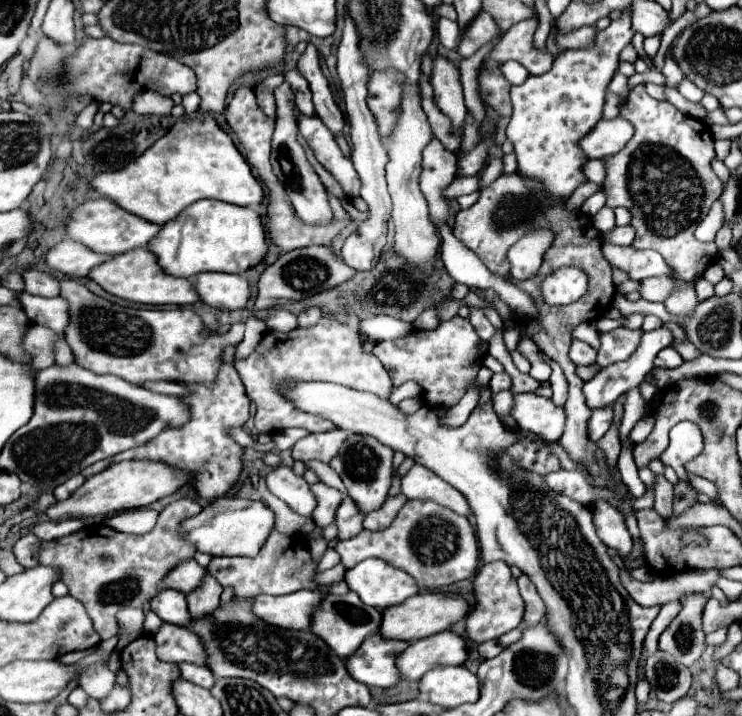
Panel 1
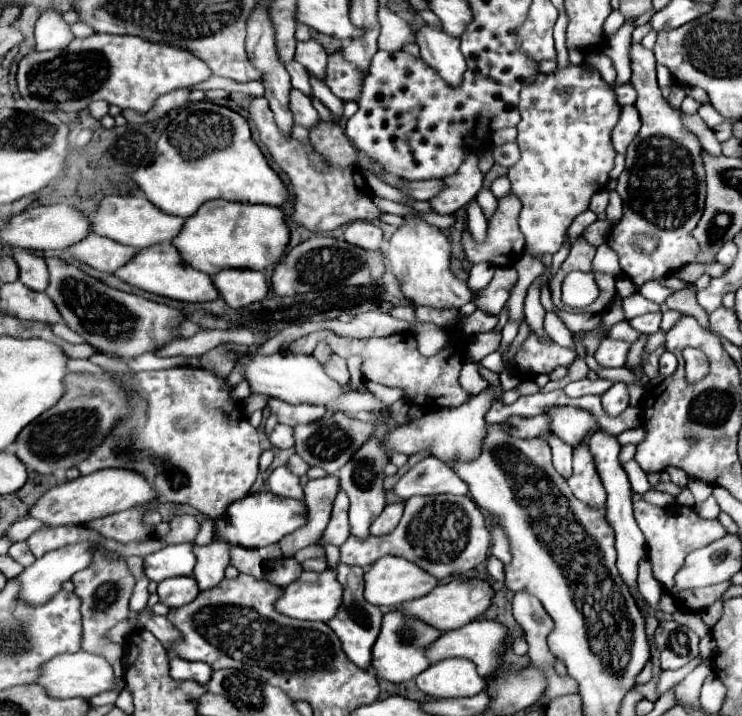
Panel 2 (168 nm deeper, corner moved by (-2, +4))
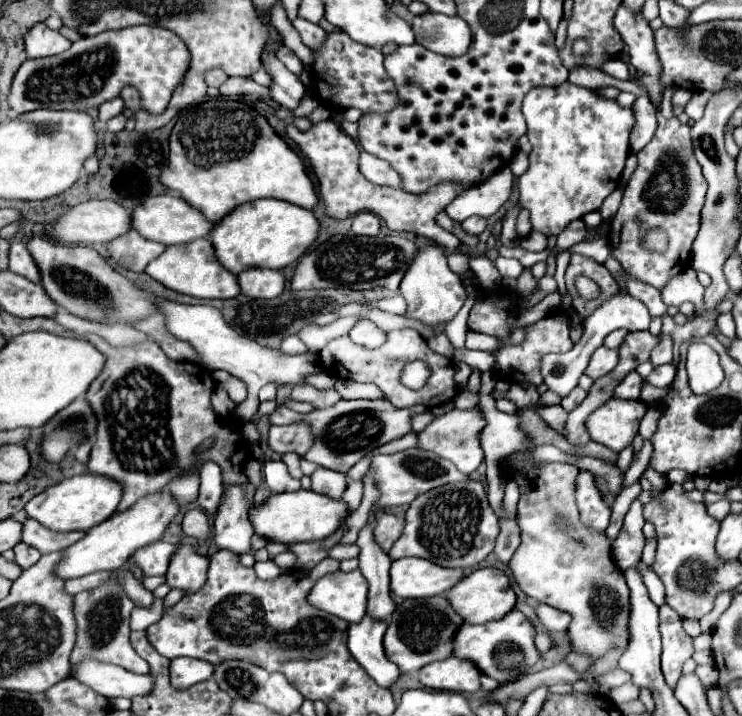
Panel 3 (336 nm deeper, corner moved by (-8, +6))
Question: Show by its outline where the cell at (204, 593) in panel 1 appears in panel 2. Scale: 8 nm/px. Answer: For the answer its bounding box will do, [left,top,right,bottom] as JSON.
[194,535,230,589]

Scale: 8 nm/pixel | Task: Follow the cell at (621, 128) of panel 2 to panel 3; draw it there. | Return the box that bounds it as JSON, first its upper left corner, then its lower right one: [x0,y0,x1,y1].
[630,95,656,153]

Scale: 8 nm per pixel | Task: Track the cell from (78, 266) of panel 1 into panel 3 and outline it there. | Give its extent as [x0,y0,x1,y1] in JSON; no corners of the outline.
[106,231,166,271]

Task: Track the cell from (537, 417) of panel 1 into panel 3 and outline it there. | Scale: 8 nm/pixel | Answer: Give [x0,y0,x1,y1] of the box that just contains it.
[584,399,646,451]

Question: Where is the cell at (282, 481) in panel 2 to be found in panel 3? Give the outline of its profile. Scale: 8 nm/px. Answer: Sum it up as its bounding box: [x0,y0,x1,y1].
[264,461,300,493]

